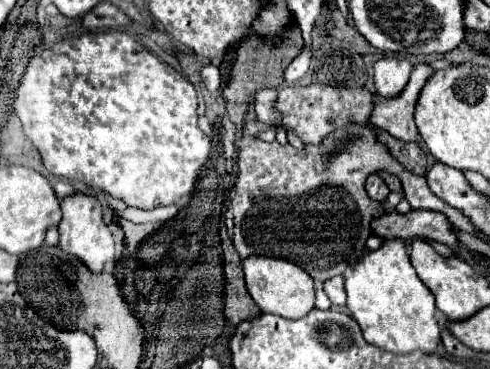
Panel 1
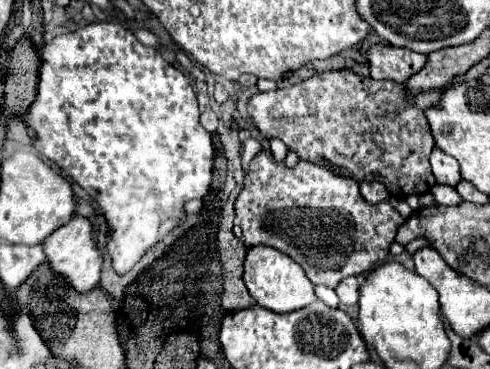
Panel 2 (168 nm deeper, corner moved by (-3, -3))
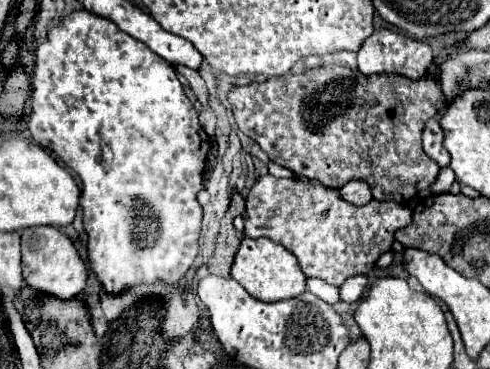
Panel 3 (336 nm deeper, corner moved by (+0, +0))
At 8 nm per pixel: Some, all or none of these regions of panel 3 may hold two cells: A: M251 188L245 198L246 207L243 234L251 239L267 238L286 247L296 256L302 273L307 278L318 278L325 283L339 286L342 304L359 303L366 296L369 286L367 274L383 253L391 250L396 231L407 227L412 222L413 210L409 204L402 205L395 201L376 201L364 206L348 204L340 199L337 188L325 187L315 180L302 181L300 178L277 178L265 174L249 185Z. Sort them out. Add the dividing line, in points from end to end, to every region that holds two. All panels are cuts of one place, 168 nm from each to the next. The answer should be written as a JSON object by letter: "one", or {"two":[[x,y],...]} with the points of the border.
{"A":{"two":[[366,275],[353,274],[339,286]]}}

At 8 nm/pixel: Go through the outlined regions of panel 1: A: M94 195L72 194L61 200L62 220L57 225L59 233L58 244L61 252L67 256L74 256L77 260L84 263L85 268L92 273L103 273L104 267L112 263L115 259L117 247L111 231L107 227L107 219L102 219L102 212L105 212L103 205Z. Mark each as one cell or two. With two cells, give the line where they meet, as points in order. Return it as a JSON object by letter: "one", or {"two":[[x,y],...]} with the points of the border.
{"A":"one"}

